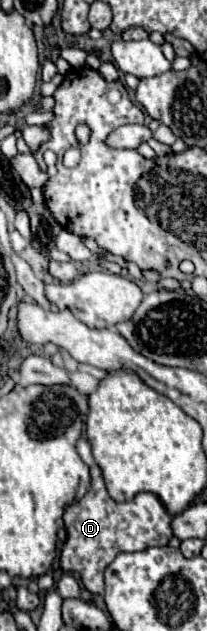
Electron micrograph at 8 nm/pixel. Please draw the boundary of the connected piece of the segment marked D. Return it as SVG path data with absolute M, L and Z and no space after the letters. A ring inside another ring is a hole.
M80 438L76 450L84 464L90 468L90 488L82 500L66 508L64 526L68 538L62 548L62 570L80 574L82 584L92 594L104 592L104 570L120 552L140 552L152 546L166 546L172 540L172 514L166 510L162 500L152 492L140 492L130 502L114 502L106 492L102 470L98 468L90 444Z

